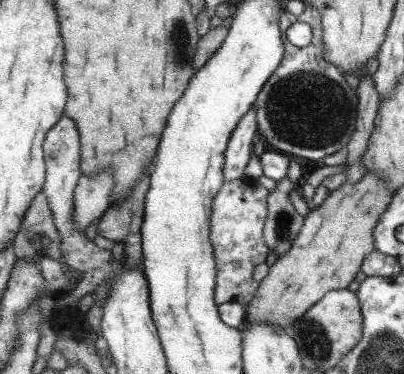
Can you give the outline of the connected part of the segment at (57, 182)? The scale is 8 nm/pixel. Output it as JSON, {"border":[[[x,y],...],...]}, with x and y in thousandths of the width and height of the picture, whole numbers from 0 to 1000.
{"border":[[[158,307],[141,337],[126,348],[111,369],[111,495],[106,516],[114,521],[124,561],[134,572],[134,604],[144,615],[151,634],[151,687],[158,701],[173,714],[208,733],[223,722],[262,719],[272,711],[272,666],[248,666],[233,655],[233,644],[213,639],[213,623],[193,607],[191,586],[186,583],[183,524],[191,508],[193,484],[198,476],[198,382],[200,361],[193,361],[191,329],[176,310]]]}

